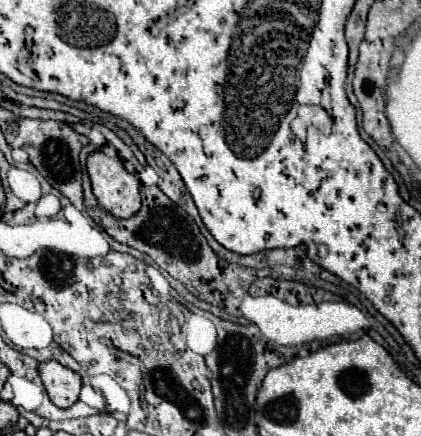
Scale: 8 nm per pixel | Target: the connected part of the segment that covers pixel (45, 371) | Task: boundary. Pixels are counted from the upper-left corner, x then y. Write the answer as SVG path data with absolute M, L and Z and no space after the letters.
M48 361L40 365L40 377L50 401L56 407L66 409L78 401L82 389L82 379L78 373L62 367L58 361Z

